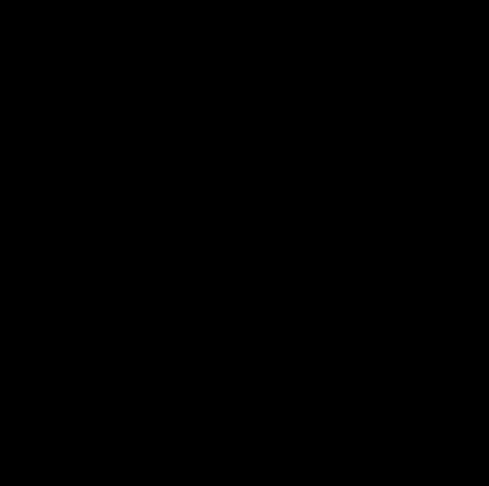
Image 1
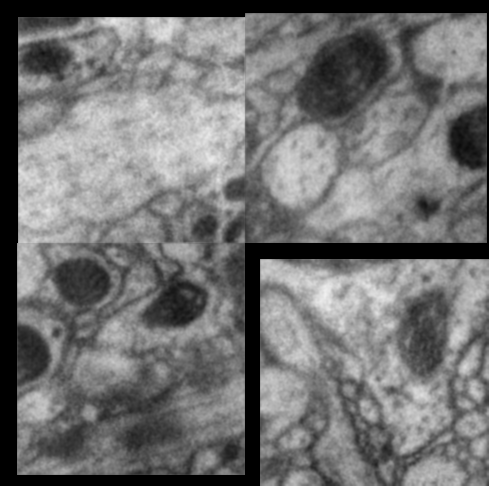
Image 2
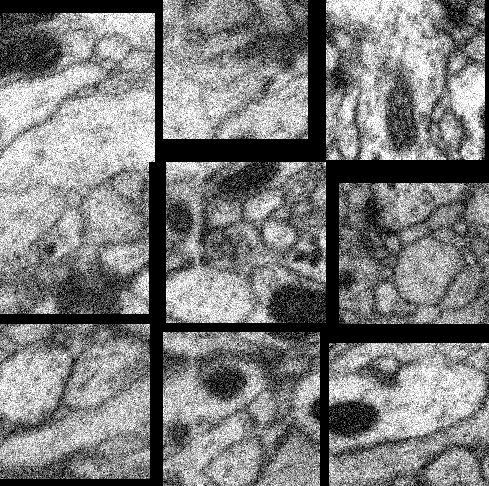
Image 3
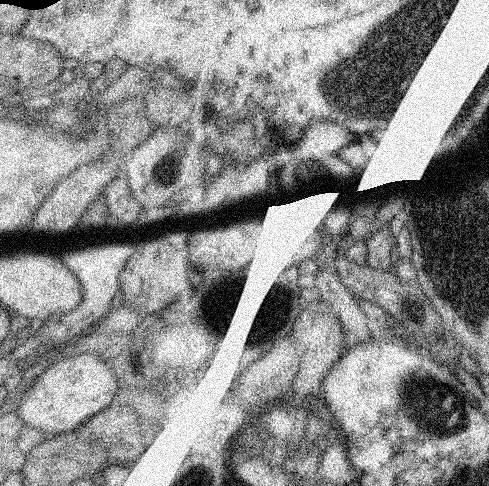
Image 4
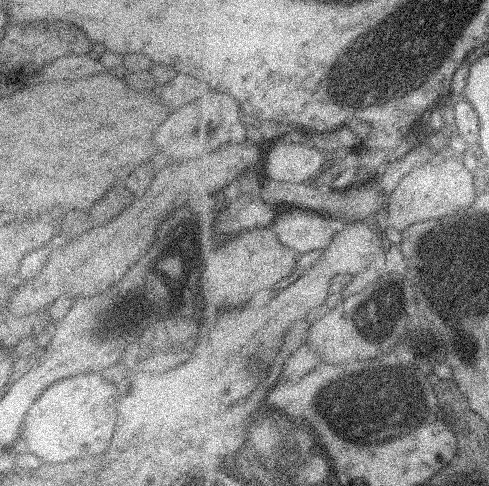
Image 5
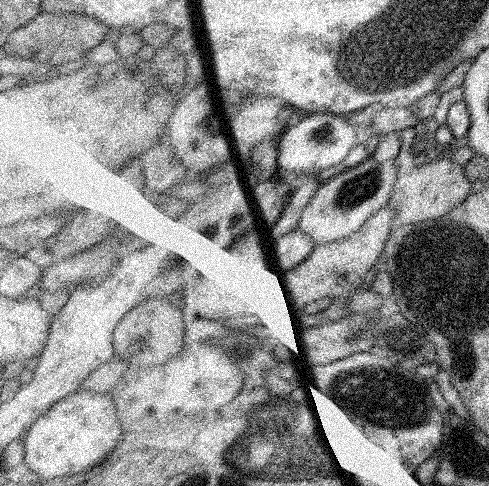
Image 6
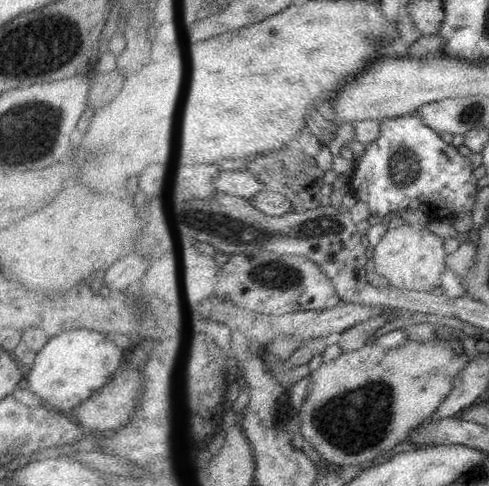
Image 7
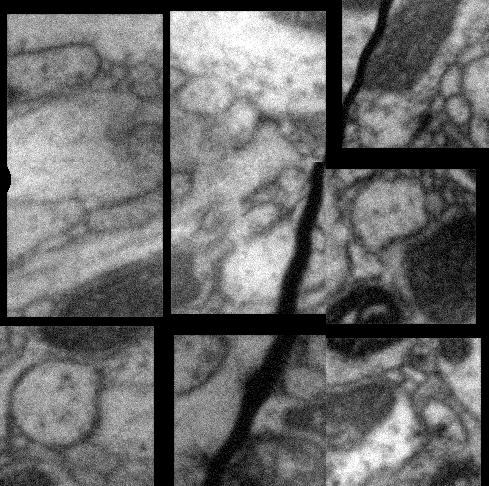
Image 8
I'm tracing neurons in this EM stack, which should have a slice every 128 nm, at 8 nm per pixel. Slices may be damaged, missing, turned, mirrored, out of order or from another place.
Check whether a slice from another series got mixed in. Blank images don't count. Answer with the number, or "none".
none

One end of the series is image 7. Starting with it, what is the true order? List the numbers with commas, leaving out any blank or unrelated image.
7, 3, 2, 8, 5, 6, 4

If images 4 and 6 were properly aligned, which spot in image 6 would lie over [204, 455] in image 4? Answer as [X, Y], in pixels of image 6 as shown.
[199, 463]

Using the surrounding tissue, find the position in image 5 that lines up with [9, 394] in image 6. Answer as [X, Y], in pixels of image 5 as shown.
[23, 377]

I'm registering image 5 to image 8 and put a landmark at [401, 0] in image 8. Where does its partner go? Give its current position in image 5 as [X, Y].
[404, 9]

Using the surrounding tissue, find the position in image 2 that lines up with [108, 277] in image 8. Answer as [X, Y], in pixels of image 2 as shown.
[330, 51]

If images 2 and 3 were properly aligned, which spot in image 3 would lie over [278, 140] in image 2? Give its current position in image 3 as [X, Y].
[12, 368]

